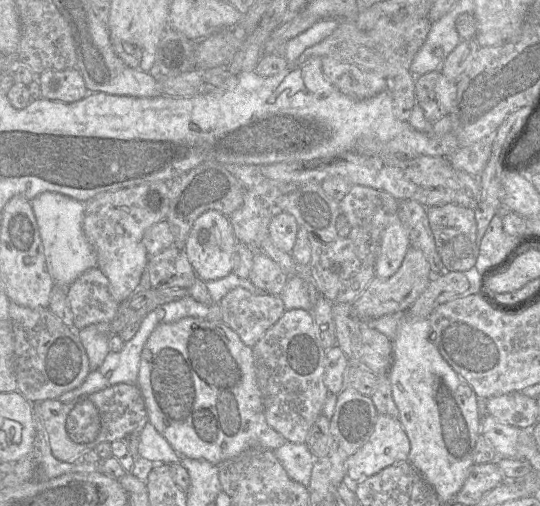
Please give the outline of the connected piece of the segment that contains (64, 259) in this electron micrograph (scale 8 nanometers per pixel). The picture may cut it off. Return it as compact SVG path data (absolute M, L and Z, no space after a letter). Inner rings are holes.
M42 192L31 200L49 274L54 285L68 288L86 270L97 267L94 248L83 232L84 203L56 192Z

